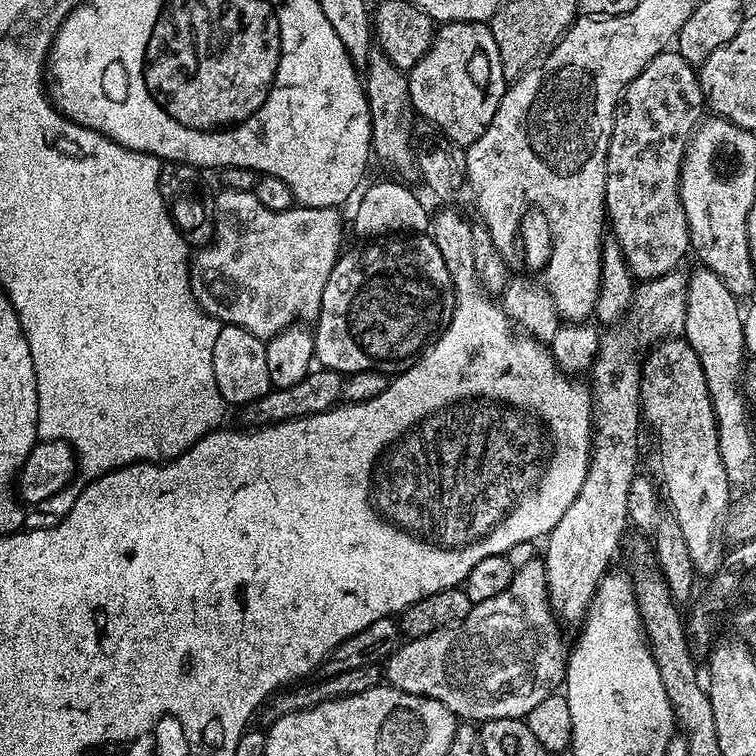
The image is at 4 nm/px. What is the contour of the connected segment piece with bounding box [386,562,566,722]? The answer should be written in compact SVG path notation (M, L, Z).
M543 563L519 565L510 586L502 594L486 598L481 604L473 604L470 614L459 624L401 643L386 661L386 680L406 694L429 696L442 702L453 716L464 722L526 718L542 698L553 695L558 686L563 685L566 648L564 652L559 626L552 605L548 603L548 582Z

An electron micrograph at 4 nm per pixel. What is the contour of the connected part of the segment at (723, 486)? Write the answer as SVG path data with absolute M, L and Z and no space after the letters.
M665 338L643 357L640 398L643 423L656 431L656 460L660 463L658 484L663 499L672 503L670 514L678 526L682 526L682 538L686 538L693 568L701 577L715 577L726 560L724 523L734 495L718 446L716 415L706 386L706 374L687 340Z

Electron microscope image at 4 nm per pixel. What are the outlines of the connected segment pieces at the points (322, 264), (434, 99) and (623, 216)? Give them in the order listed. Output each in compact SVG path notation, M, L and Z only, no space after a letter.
M224 188L214 196L214 227L212 230L212 239L209 243L199 249L200 252L191 257L190 271L192 274L192 293L194 298L200 301L200 309L208 316L213 316L220 321L221 325L236 324L244 328L250 334L261 338L271 338L277 336L284 328L291 328L293 324L300 322L312 322L320 314L322 306L322 290L326 290L326 278L330 278L330 270L334 270L336 261L342 255L340 243L344 240L344 224L340 221L341 213L334 208L306 208L303 206L293 206L290 210L275 212L266 210L262 202L258 202L255 191L239 192L233 188Z
M484 22L441 23L435 29L430 50L411 68L407 78L415 115L429 120L435 131L461 146L478 142L486 134L506 87L498 42L494 42L491 27Z
M669 50L657 54L648 63L646 70L642 70L642 74L638 74L638 78L628 84L616 118L612 121L604 207L611 233L613 230L616 234L614 242L622 250L628 268L637 281L653 280L667 272L677 271L683 265L680 263L684 255L689 255L692 239L680 197L680 171L684 165L684 152L705 115L703 112L706 112L706 101L697 69L686 62L686 58L682 58L679 52Z

